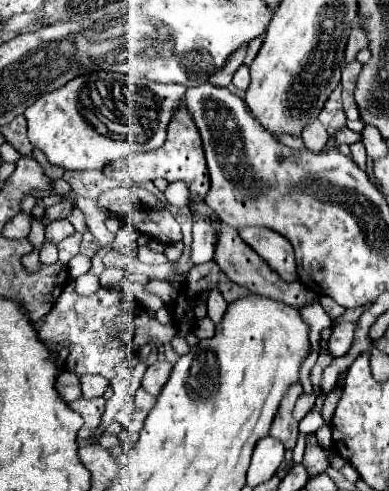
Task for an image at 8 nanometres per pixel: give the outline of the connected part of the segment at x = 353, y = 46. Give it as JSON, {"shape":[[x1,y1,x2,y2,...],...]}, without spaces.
{"shape":[[355,27,355,29,351,31,351,35,349,35,349,43,347,43,347,49,345,49,345,61,351,63,351,61,357,57,357,53,359,53,361,49,365,49,365,47,369,47,367,33,365,33,363,27]]}

